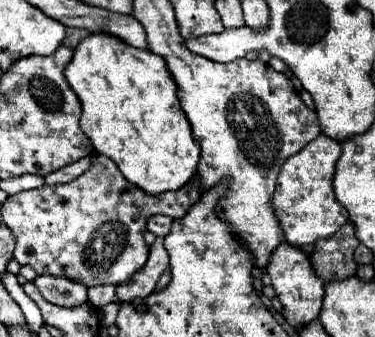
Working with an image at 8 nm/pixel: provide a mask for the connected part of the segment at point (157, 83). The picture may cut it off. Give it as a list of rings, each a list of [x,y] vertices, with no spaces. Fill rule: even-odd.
[[[88,35],[74,49],[74,57],[64,75],[82,103],[80,129],[88,135],[98,153],[110,157],[118,165],[126,181],[140,187],[148,195],[160,195],[164,191],[184,187],[194,177],[200,147],[194,141],[192,127],[176,97],[176,83],[172,81],[162,57],[152,51],[128,47],[126,43],[112,39],[112,35]]]

